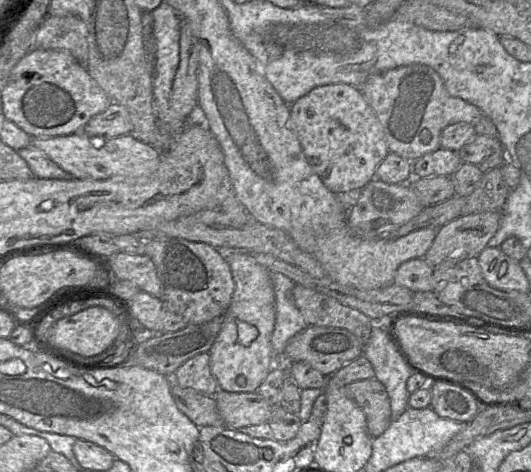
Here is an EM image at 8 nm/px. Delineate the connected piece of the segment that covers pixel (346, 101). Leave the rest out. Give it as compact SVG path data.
M337 83L313 88L290 105L290 120L313 171L334 194L361 190L376 176L376 169L389 153L383 127L359 88Z

